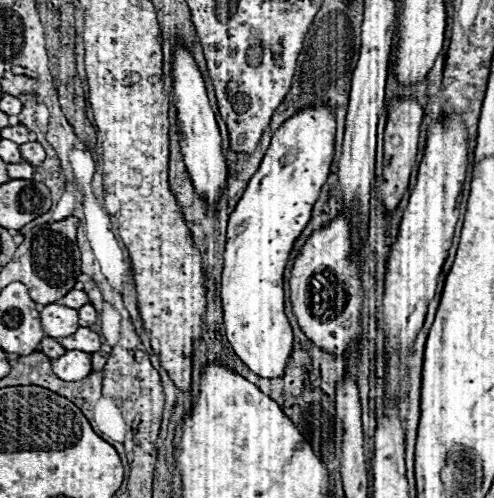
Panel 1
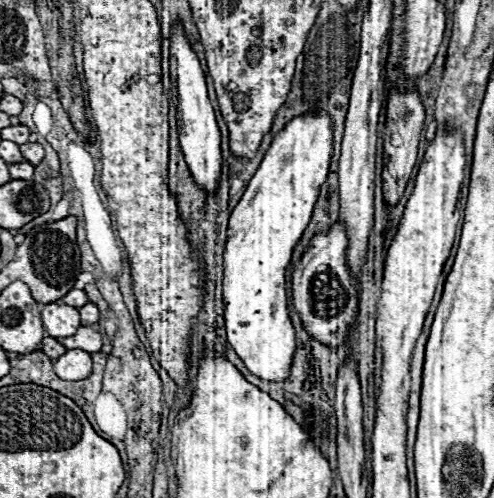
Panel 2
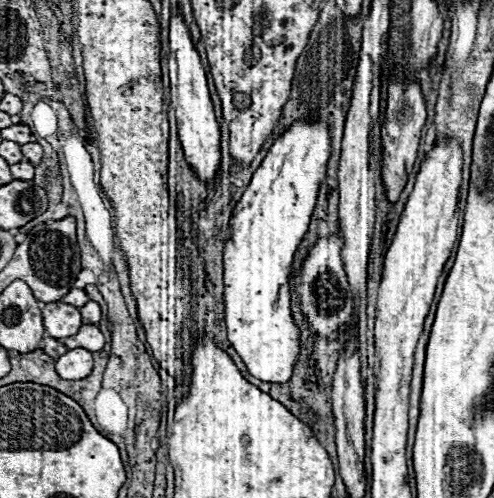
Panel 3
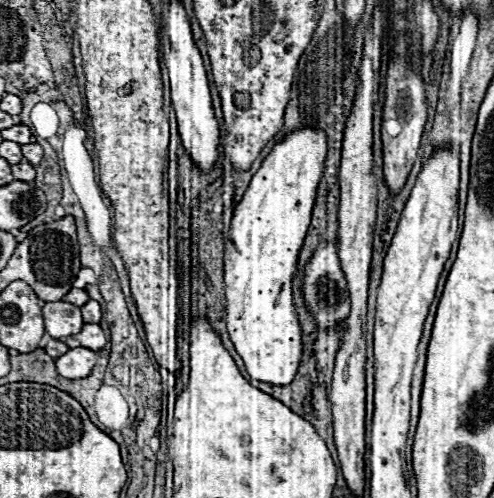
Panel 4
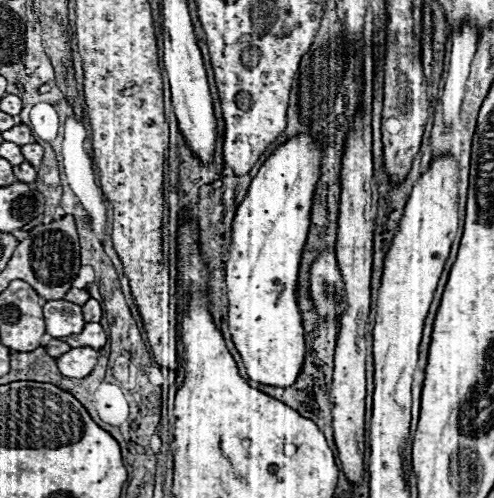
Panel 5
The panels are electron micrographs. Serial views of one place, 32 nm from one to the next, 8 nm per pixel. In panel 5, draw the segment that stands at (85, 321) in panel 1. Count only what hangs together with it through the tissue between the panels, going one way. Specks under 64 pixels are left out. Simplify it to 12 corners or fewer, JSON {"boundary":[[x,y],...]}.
{"boundary":[[92,298],[82,306],[84,320],[100,322],[100,302]]}

